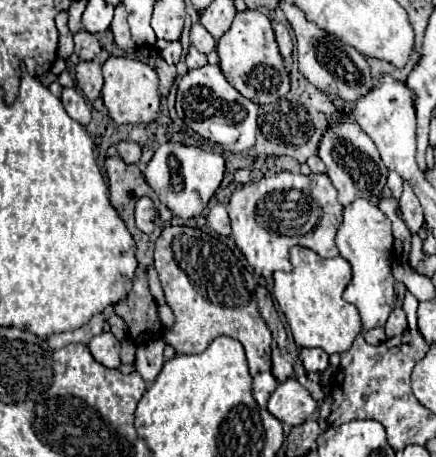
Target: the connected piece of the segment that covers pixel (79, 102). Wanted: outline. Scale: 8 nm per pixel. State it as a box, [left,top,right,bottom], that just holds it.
[60,88,90,126]

